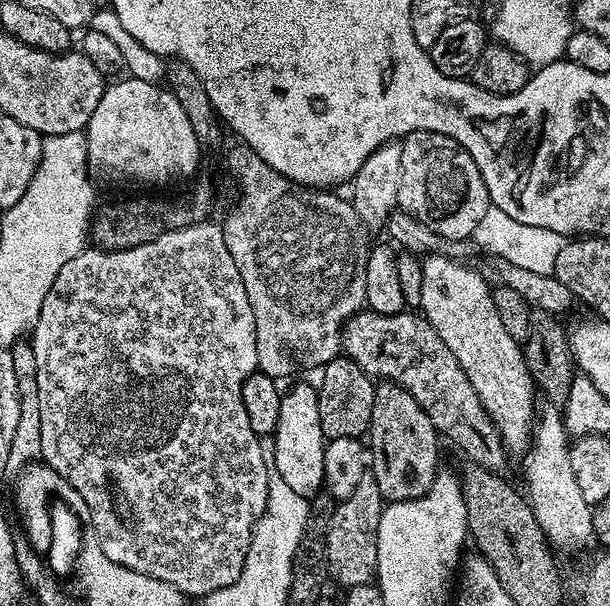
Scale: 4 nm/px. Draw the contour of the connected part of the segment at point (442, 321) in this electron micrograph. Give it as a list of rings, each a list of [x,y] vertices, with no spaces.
[[[430,254],[423,259],[423,264],[422,300],[419,304],[423,317],[436,329],[438,336],[442,336],[446,348],[454,352],[454,360],[462,364],[462,372],[466,372],[470,384],[474,384],[474,392],[478,392],[478,400],[482,400],[482,408],[486,408],[494,428],[498,428],[505,451],[527,451],[534,429],[534,419],[538,414],[538,390],[527,370],[521,343],[516,342],[510,332],[506,332],[502,319],[498,317],[498,308],[494,308],[493,287],[489,286],[486,280],[482,280],[480,273],[471,265],[454,258]]]

